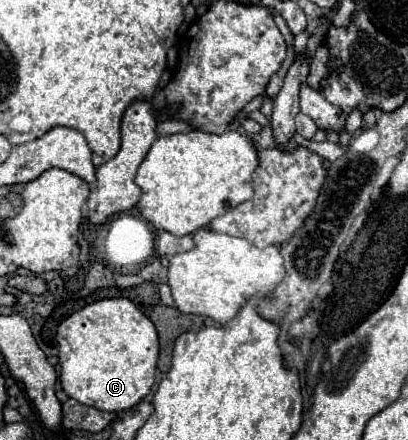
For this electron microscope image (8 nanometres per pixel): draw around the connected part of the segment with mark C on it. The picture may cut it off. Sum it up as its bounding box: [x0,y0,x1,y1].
[58,297,158,411]

